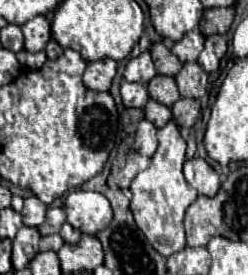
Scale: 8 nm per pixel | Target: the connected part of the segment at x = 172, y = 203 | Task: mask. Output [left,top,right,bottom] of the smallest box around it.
[131,119,197,257]

